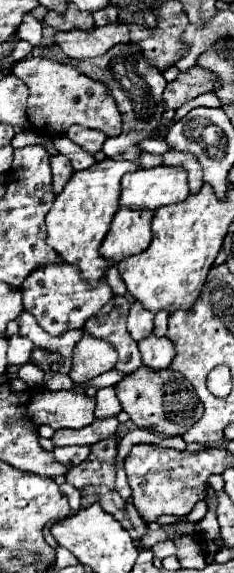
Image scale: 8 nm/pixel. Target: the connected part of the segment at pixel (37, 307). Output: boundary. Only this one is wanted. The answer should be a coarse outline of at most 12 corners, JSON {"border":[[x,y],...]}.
{"border":[[65,261],[27,277],[25,309],[49,335],[83,327],[113,297]]}

